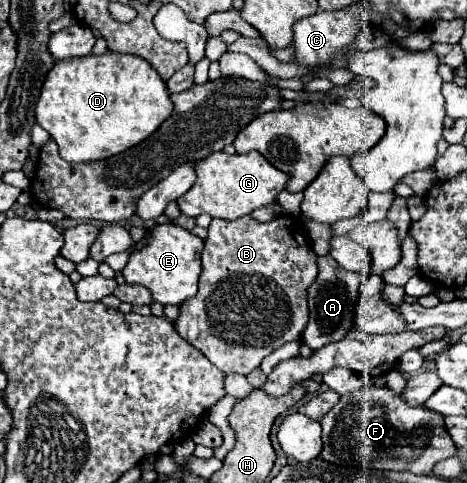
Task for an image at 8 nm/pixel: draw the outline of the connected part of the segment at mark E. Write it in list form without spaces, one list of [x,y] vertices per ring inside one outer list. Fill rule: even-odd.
[[[155,224],[147,228],[147,244],[133,252],[127,266],[121,270],[127,284],[141,284],[151,290],[151,296],[159,304],[181,304],[197,292],[197,278],[201,274],[201,250],[203,240],[177,224]]]

